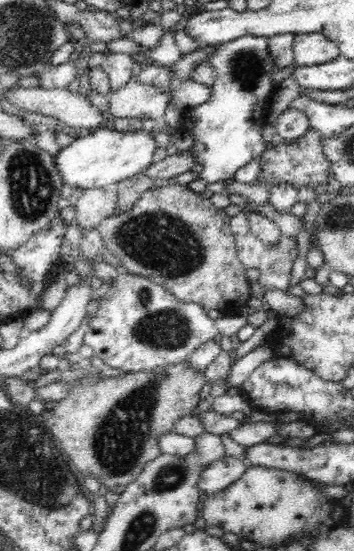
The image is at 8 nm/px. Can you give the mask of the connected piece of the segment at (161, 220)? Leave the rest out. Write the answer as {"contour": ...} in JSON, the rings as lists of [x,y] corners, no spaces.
{"contour":[[[172,178],[166,186],[155,186],[144,191],[129,211],[103,219],[98,230],[105,251],[119,259],[123,272],[149,278],[170,291],[179,301],[199,304],[206,310],[217,309],[222,313],[242,311],[253,302],[251,282],[245,276],[246,267],[237,255],[230,217],[209,198],[203,198],[201,193],[174,182]]]}

